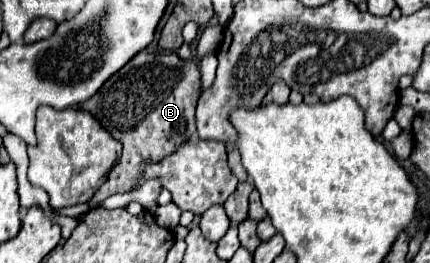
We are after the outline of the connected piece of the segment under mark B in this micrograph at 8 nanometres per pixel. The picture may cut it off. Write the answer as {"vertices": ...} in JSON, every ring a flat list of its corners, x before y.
{"vertices":[[140,51,136,55,136,59,132,59,124,69,120,69,116,75,112,75,92,99,80,103,78,107,92,113,100,121,100,125,106,131,110,131,110,135,114,139,118,139,124,147,118,165,112,167,112,171,108,173,108,179,100,185,100,189,94,193,90,203,100,203,114,193,124,193,124,191,132,189,134,183,140,183,140,171,146,163,160,161,166,155,174,153,178,145,186,143,196,133,194,109,196,109,198,97,200,97,200,69,198,69,196,61,184,61,176,53]]}

